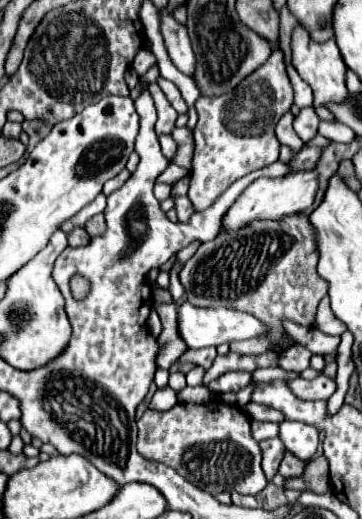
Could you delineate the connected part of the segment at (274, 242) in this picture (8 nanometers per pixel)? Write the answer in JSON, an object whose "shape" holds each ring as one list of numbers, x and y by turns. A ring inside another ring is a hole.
{"shape":[[306,214,284,216,282,220,256,220,256,222,244,226,244,228,240,228,240,230,226,230,226,232,220,232,214,240,200,244,198,250,196,250,196,254,182,266,182,270,180,270,180,282,182,282,184,290,186,290,186,298,188,298,188,302,190,302,192,306,200,306,200,308,228,306,228,308,244,310,244,312,248,312,248,314,258,316,264,324,268,324,268,326,272,328,272,334,274,334,274,336,280,336,280,332,282,332,282,320,284,320,284,318,286,318,286,320,294,320,294,322,298,322,298,324,302,324,302,326,312,326,314,316,316,316,318,302,328,294,329,284,324,278,318,276,316,260,318,260,318,256,316,256,316,236,312,236,312,224,308,224,308,216,306,216]]}

